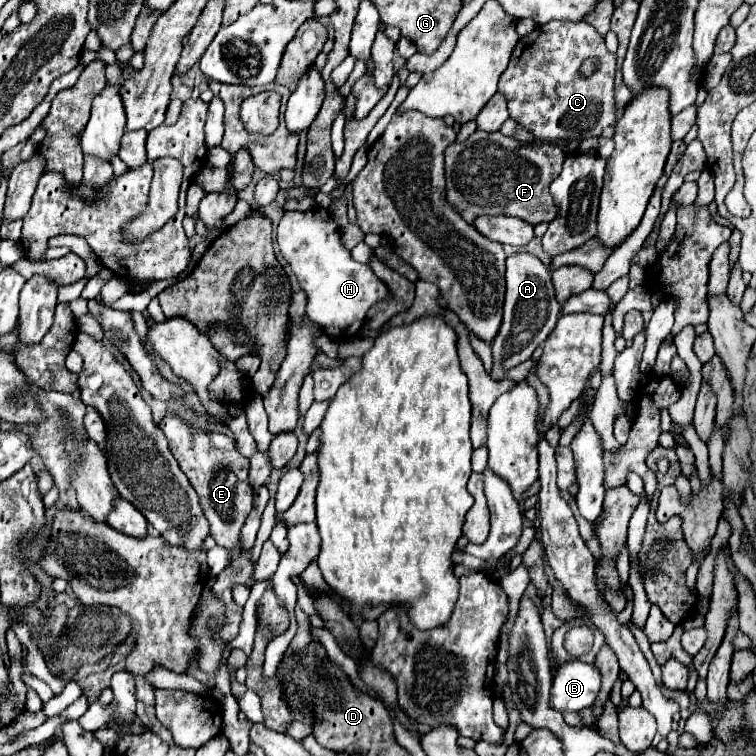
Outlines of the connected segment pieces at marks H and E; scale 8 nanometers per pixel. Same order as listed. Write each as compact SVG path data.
M322 207L306 213L286 211L278 225L276 241L302 291L308 295L306 315L338 341L354 337L364 323L366 311L392 295L388 285L380 281L368 265L356 263L350 251L340 245L340 227Z
M166 413L158 427L164 431L170 443L170 451L176 457L180 469L186 473L190 479L192 487L196 489L200 497L202 511L210 523L210 535L216 539L218 547L228 549L232 555L230 565L216 577L216 587L214 593L222 595L226 601L226 625L220 631L220 637L226 641L232 641L238 637L240 623L242 623L242 607L232 599L232 587L234 585L250 585L252 583L252 571L254 571L254 561L252 561L252 549L240 549L240 531L242 525L252 511L252 499L254 499L254 489L248 483L248 467L250 461L238 453L238 445L234 437L226 437L224 433L204 433L194 429L188 421L174 413Z

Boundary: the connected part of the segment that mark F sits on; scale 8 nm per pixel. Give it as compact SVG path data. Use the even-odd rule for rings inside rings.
M476 131L464 143L452 143L446 151L446 197L454 209L468 221L480 215L514 215L532 225L550 221L556 215L556 205L548 191L552 179L560 175L564 153L558 145L518 143L504 137L500 131Z

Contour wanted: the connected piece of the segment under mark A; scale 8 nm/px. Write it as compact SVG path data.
M512 253L506 259L506 299L502 329L492 341L494 367L492 379L504 379L506 369L532 357L534 349L550 335L560 317L560 303L556 299L550 269L530 253Z

